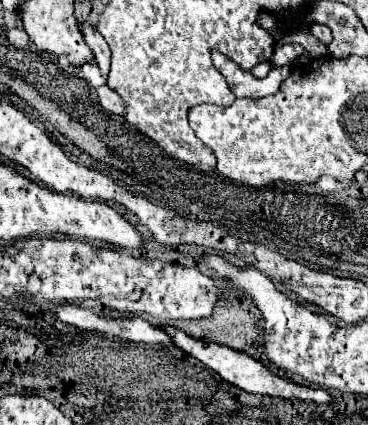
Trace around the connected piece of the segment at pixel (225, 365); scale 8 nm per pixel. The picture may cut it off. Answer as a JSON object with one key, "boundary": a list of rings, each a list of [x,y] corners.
{"boundary":[[[166,327],[166,333],[172,337],[172,341],[186,353],[194,355],[196,359],[200,359],[204,365],[208,365],[210,369],[214,369],[224,381],[248,391],[248,393],[260,393],[260,395],[270,395],[270,397],[282,397],[282,399],[302,399],[302,401],[314,401],[314,403],[334,403],[334,397],[324,391],[324,389],[312,389],[312,387],[304,387],[298,383],[292,383],[284,377],[274,375],[268,367],[264,367],[260,361],[252,359],[250,355],[246,355],[244,351],[236,351],[230,349],[226,345],[218,345],[218,343],[208,343],[208,341],[200,341],[194,339],[190,335],[186,335],[180,329],[174,327]]]}

